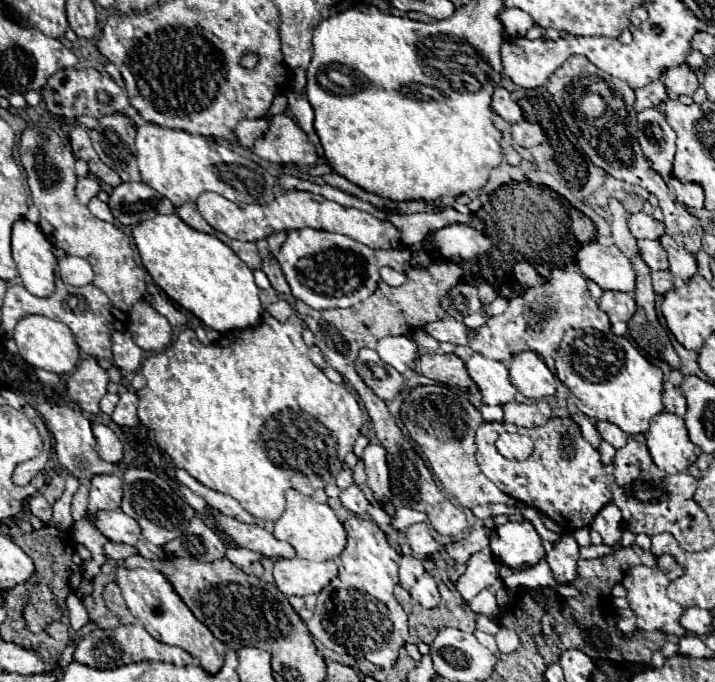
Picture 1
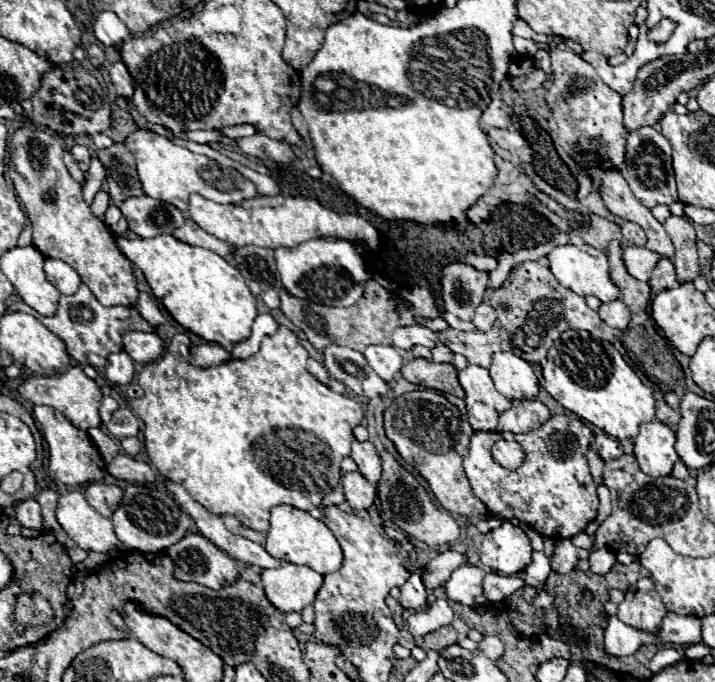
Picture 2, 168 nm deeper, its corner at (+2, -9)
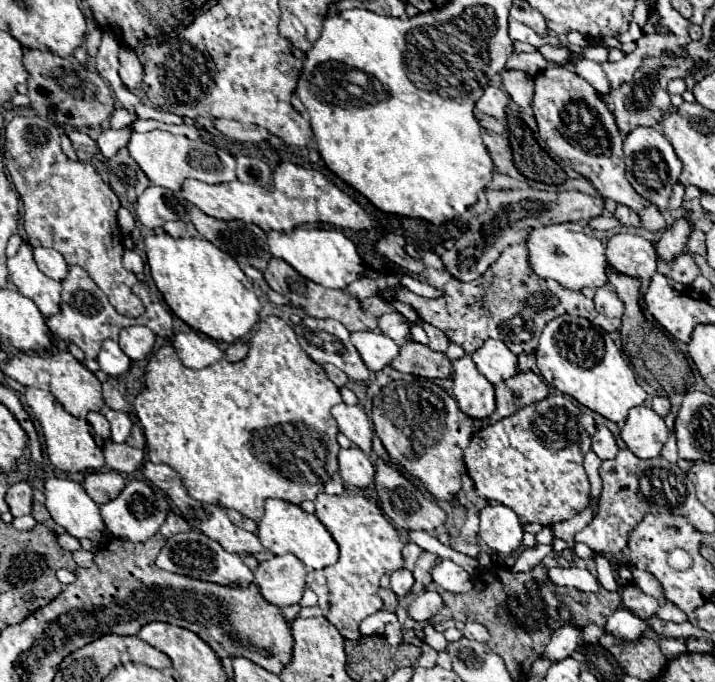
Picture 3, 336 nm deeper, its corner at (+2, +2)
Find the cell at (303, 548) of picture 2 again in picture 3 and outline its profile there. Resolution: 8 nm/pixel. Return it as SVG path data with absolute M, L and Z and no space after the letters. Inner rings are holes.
M282 499L266 501L266 513L258 523L258 537L260 537L260 543L274 555L292 553L310 569L324 569L328 565L334 565L340 557L340 549L334 537L318 517L306 513L300 505L294 505Z

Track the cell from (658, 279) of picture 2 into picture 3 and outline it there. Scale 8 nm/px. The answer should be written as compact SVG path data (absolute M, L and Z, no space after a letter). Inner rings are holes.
M678 219L674 225L670 225L670 227L660 235L660 241L656 243L658 259L664 261L664 263L676 259L676 257L684 251L690 231L692 231L692 229L690 229L690 225L686 223L686 219Z

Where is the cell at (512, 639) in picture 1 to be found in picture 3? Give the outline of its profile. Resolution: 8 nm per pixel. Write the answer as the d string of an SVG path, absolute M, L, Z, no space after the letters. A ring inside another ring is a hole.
M472 621L466 623L466 627L464 627L464 637L474 639L474 641L480 641L480 643L488 643L488 641L490 641L490 633L488 633L488 629L486 629L484 625L480 625L480 623L472 623Z

